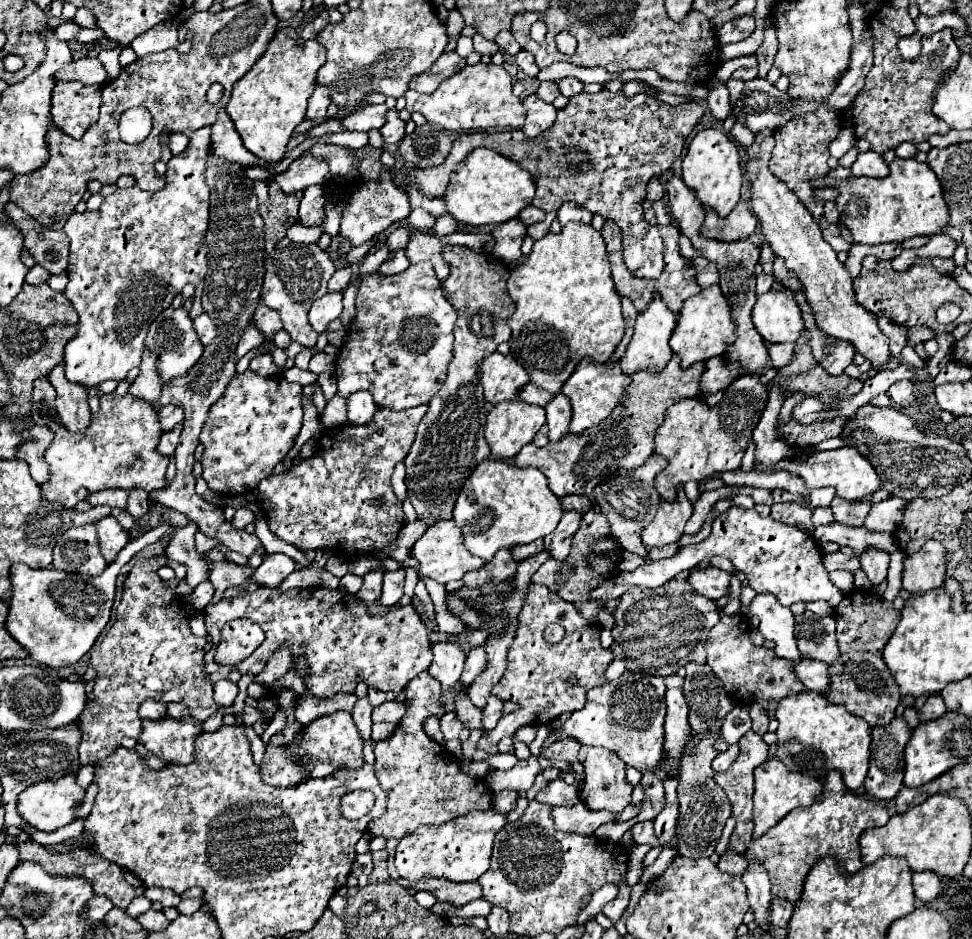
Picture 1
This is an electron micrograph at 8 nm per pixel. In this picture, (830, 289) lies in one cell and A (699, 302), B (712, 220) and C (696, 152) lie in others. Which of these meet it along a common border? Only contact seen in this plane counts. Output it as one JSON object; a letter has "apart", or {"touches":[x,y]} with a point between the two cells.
{"A":"apart","B":{"touches":[753,212]},"C":{"touches":[744,170]}}

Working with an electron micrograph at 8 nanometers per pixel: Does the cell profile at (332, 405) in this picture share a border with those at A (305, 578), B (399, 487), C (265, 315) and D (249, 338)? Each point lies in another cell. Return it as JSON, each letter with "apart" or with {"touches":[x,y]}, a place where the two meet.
{"A":"apart","B":"apart","C":"apart","D":"apart"}

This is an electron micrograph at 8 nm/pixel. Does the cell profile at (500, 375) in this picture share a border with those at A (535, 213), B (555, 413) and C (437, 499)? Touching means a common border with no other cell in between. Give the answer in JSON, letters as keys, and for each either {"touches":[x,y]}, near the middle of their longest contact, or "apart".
{"A":"apart","B":"apart","C":{"touches":[476,375]}}

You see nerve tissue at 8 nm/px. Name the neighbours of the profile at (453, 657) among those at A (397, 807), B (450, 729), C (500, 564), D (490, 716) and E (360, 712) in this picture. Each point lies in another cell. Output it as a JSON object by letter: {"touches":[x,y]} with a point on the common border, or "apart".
{"A":{"touches":[435,679]},"B":"apart","C":"apart","D":"apart","E":"apart"}

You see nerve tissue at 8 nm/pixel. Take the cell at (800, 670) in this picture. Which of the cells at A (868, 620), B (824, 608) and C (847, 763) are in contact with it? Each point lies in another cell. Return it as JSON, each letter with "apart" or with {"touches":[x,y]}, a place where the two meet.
{"A":{"touches":[828,678]},"B":"apart","C":{"touches":[814,690]}}

